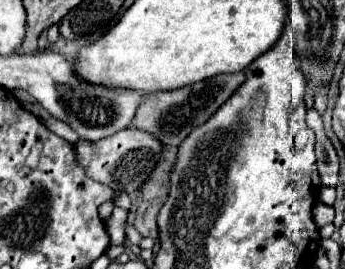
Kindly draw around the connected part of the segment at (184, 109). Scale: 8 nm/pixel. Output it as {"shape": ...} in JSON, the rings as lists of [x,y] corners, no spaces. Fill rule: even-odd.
{"shape":[[[237,72],[237,74],[219,74],[213,76],[211,80],[205,82],[197,82],[193,86],[183,86],[177,90],[167,90],[167,92],[155,92],[151,96],[145,96],[145,100],[141,102],[133,124],[135,128],[147,130],[153,136],[157,136],[165,146],[179,146],[181,140],[199,124],[203,124],[205,120],[209,120],[217,108],[227,102],[227,98],[245,82],[245,72]]]}

